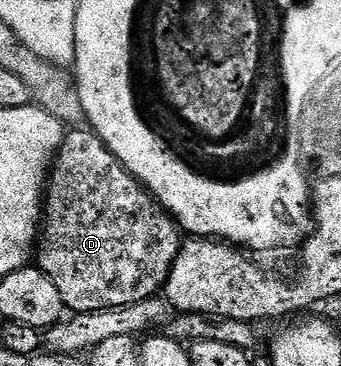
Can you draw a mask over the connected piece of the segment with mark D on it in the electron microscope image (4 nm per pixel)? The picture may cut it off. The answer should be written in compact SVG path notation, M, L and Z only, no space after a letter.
M72 128L65 133L64 143L56 153L46 183L42 229L34 258L39 270L54 280L54 288L58 288L58 296L62 296L69 311L85 314L133 306L147 298L157 297L163 291L172 267L170 260L180 251L182 234L175 221L168 220L163 226L159 213L161 211L154 205L152 195L108 151L108 145L96 133L88 128Z

